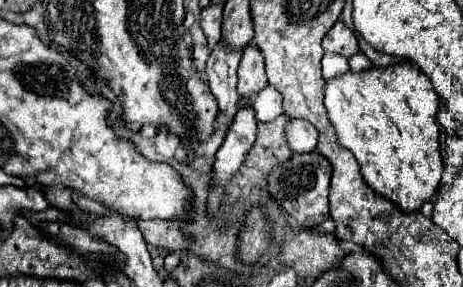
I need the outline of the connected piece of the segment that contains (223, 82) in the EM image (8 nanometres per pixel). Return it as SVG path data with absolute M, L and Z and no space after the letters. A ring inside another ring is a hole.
M216 44L208 62L208 86L218 102L218 112L234 118L238 112L238 92L236 92L236 70L240 62L240 52L228 52L222 44Z

